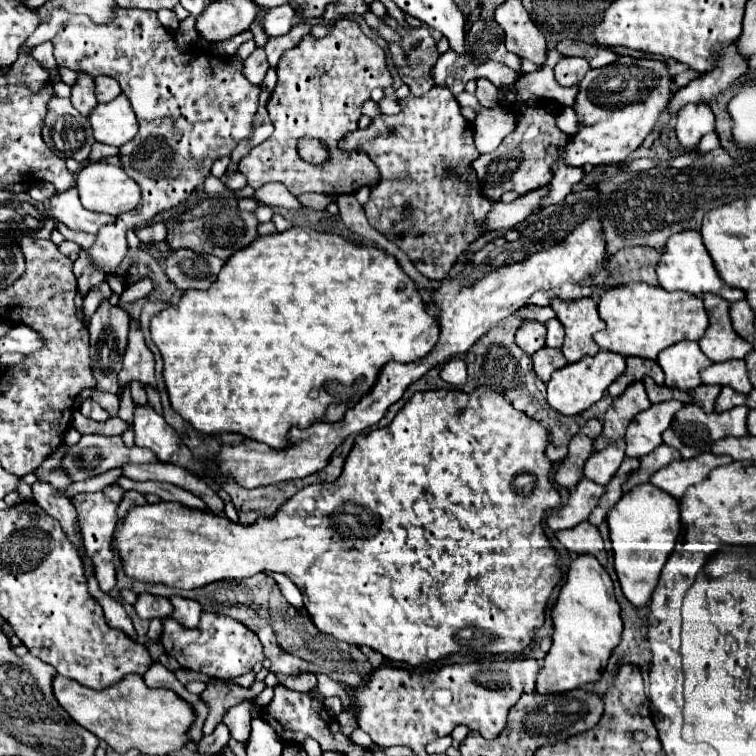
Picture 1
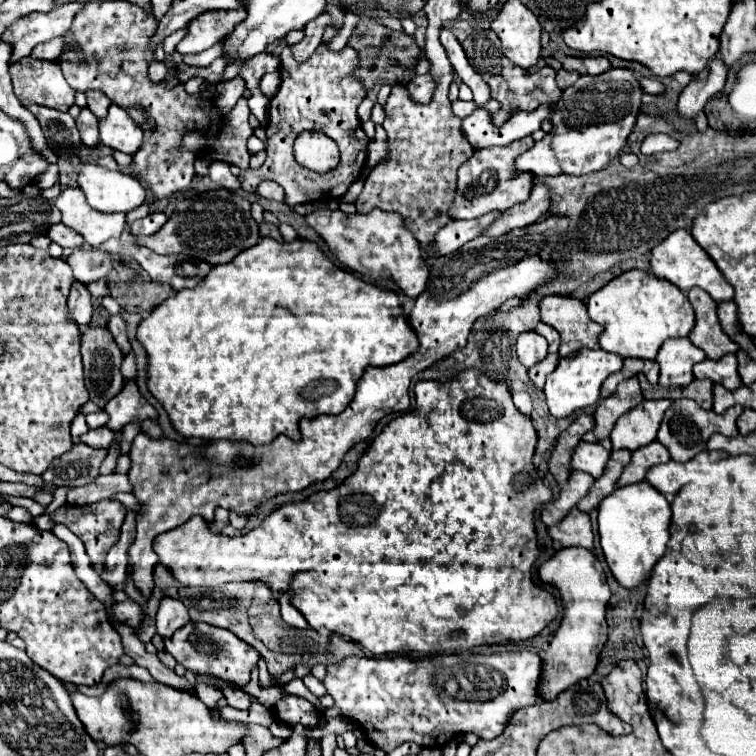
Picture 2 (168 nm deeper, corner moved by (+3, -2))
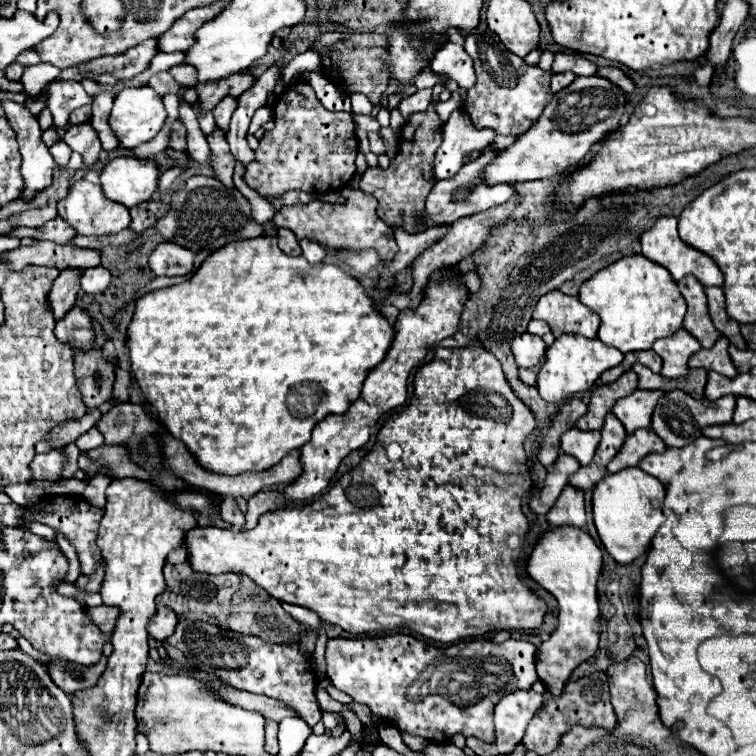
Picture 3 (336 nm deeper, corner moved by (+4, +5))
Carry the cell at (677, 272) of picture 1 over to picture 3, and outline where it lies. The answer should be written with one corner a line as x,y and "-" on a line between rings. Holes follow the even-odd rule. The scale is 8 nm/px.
672,216
660,218
660,222
656,222
656,226
652,226
652,230
644,232
640,236
640,246
642,246
642,256
664,266
676,282
688,274
692,274
698,282
702,282
702,286
722,286
722,282
724,282
724,276
720,274
720,268
712,262
712,258
708,258
706,254
694,250
692,246
688,246
680,240
678,230
676,230
676,218
672,218

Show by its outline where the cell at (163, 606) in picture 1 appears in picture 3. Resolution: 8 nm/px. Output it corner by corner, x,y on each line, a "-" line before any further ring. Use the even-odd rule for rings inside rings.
102,604
102,606
96,606
96,608
88,608
88,616
92,618
92,622
96,622
96,626
100,626
100,630
104,630
104,634
110,634
114,630
118,610

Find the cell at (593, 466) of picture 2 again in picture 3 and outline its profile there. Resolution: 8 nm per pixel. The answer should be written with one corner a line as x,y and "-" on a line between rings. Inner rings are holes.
572,428
566,434
562,434
560,448
564,454
574,456
582,466
586,466
592,462
598,442
600,442
600,432
594,432
594,430
582,432
578,428

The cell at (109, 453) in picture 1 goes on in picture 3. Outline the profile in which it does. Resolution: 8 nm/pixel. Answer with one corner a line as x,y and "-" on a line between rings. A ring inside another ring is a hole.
46,452
46,454
38,454
32,460
32,480
46,480
46,482
56,482
60,480
60,472
64,466
64,456
62,452

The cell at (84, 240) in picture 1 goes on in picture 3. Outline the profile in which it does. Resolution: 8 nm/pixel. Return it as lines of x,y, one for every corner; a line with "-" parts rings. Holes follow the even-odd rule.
56,216
52,222
46,222
40,228
24,228
24,230
14,230
12,234
14,238
36,238
36,240
52,240
56,244
68,244
74,236
76,230
72,230
72,226
68,226
68,222
64,222
60,216

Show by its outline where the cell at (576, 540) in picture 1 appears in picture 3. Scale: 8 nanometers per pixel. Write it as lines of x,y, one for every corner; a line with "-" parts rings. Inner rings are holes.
566,486
552,506
552,510
546,514
552,528
556,526
578,526
586,528
586,514
584,514
584,496
582,490
576,490
574,486

